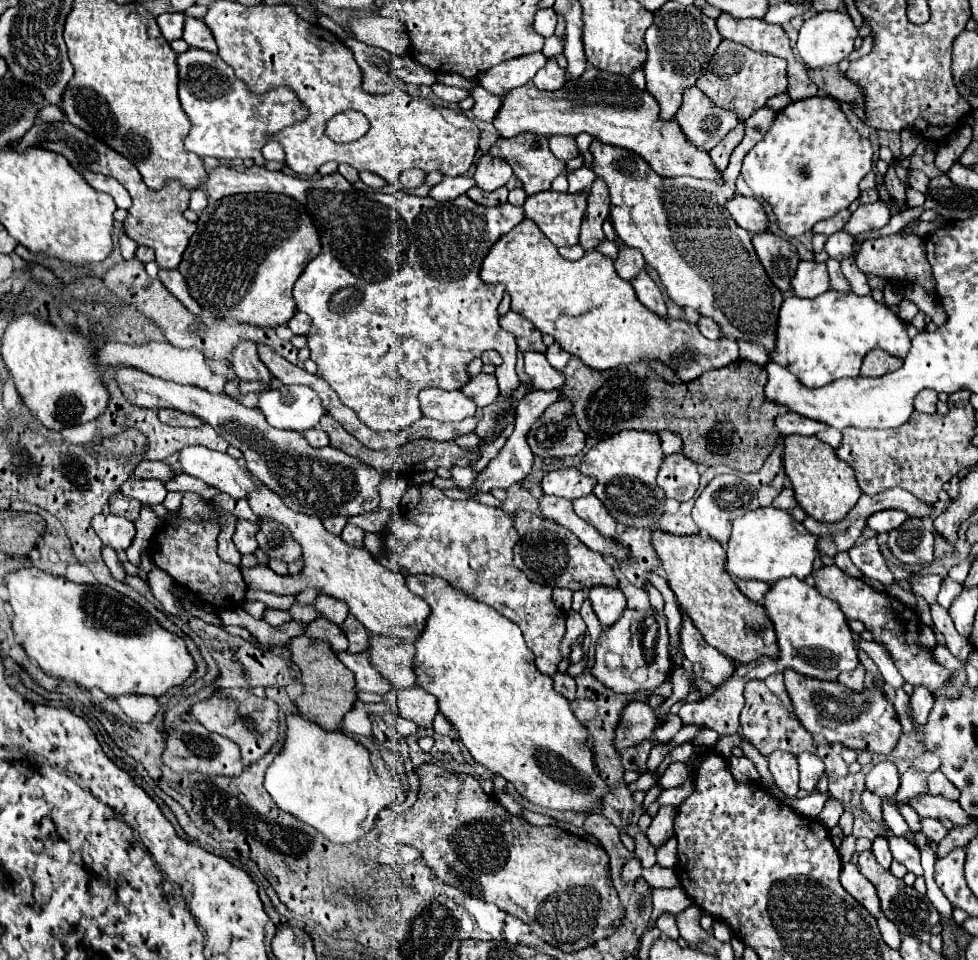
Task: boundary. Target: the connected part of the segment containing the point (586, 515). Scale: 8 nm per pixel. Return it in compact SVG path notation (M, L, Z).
M594 493L574 499L572 503L576 515L594 525L602 535L616 535L616 521L608 515L608 511L604 511L604 505L600 503L600 499L596 499Z

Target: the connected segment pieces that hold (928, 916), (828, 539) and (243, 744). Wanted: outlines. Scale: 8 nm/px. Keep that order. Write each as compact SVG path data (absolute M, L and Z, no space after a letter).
M864 851L864 853L858 855L858 867L860 867L860 873L876 887L876 893L880 897L882 913L890 921L896 923L900 933L902 935L912 935L912 937L918 937L918 939L928 939L932 925L936 925L940 921L940 915L938 915L936 907L932 907L932 903L928 903L928 897L920 895L914 887L904 885L902 879L896 879L890 871L886 871L882 865L878 865L872 851Z
M888 489L888 491L876 493L876 495L866 495L866 493L862 493L860 499L858 499L858 503L850 509L850 513L848 513L842 521L836 521L836 523L820 523L820 521L808 517L808 519L804 521L804 527L806 527L808 531L812 531L812 533L818 537L818 553L834 557L834 555L838 555L838 553L842 553L842 551L848 551L848 549L856 543L856 539L862 535L862 531L864 531L866 521L868 521L870 515L874 515L874 513L878 513L878 511L884 511L884 509L902 509L902 511L906 511L910 517L926 517L926 515L932 513L932 509L930 509L926 503L918 501L914 495L908 495L908 491L904 491L904 489Z
M246 689L218 691L214 697L192 705L192 715L208 731L232 739L240 747L246 767L260 759L264 753L268 753L278 739L278 705L272 699L256 697L252 691Z

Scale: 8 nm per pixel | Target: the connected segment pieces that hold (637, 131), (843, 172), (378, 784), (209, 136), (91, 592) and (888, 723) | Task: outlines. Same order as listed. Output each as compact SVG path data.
M586 69L580 79L564 83L560 91L540 91L532 81L528 81L504 97L494 127L502 137L514 137L518 133L576 137L588 133L602 143L634 151L662 177L690 175L722 183L722 173L714 167L710 155L688 143L676 119L662 121L658 101L646 89L638 89L626 75Z
M808 97L800 101L792 101L788 107L778 111L772 129L764 135L760 143L756 143L750 153L744 157L742 177L754 191L758 199L770 203L778 227L788 237L798 237L810 231L818 221L834 217L838 211L848 209L848 205L858 199L858 183L872 169L872 145L868 139L858 135L840 111L840 105L832 97Z
M298 713L286 715L286 739L282 751L266 769L264 787L282 811L316 827L332 843L352 843L362 839L372 829L378 811L394 799L394 793L386 789L382 779L378 777L370 761L370 751L366 747L340 731L322 729L318 723L308 721Z
M190 47L186 53L178 55L178 71L180 103L192 125L186 147L200 157L210 155L226 161L252 159L256 165L262 165L262 147L274 133L308 117L308 109L290 87L274 87L264 95L254 93L234 75L234 69L224 63L218 53Z
M40 569L10 573L6 587L14 611L14 633L22 637L28 657L52 677L78 683L84 689L98 687L108 697L160 697L196 671L182 637L166 631L136 601L110 587L78 585Z
M784 671L784 685L792 699L798 721L816 737L828 743L840 743L848 749L868 749L872 753L888 755L900 737L900 723L894 705L880 687L864 687L860 693L836 683L804 677L796 671Z

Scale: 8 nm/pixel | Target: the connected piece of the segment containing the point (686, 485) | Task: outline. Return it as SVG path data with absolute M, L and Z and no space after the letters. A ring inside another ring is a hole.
M670 455L664 459L658 475L658 485L666 497L676 501L688 501L698 489L700 473L698 465L684 455Z

